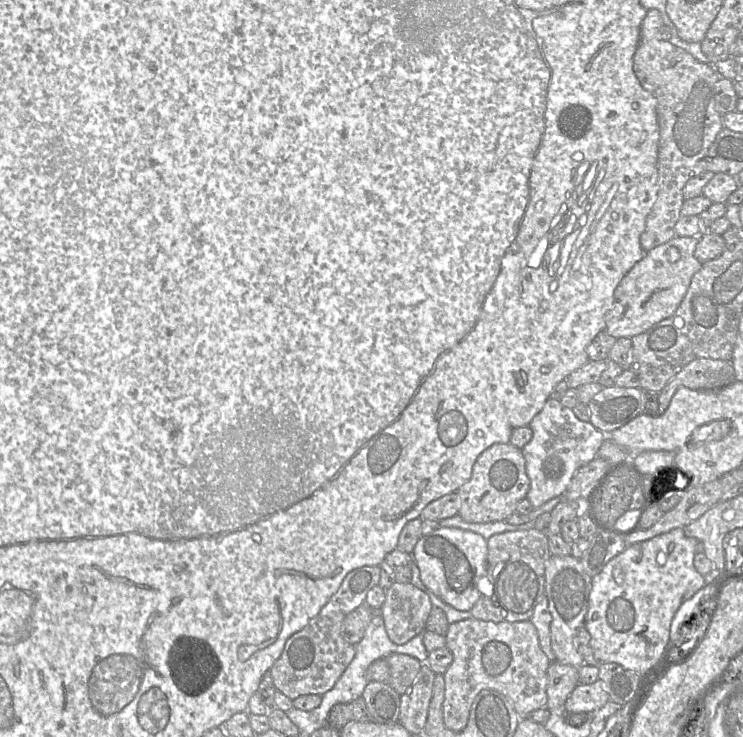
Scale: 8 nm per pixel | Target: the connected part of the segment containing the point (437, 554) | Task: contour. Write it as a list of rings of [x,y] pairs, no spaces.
[[[442,527],[419,538],[412,552],[422,583],[443,602],[460,611],[470,611],[480,597],[478,582],[487,569],[487,540],[459,528]]]

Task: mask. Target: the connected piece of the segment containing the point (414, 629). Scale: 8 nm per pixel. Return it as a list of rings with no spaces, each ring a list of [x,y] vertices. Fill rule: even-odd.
[[[394,582],[381,607],[390,640],[402,645],[426,631],[432,607],[429,596],[412,583]]]

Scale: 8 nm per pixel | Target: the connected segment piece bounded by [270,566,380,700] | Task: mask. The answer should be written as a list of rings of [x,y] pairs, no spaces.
[[[363,566],[349,571],[319,613],[303,629],[288,638],[281,656],[270,668],[277,690],[294,700],[308,694],[323,695],[334,687],[356,652],[356,645],[348,643],[342,635],[342,623],[350,612],[364,603],[367,592],[374,586],[379,585],[379,577],[379,566]]]

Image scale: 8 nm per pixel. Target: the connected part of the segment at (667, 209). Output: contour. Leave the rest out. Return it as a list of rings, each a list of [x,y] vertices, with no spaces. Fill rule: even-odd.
[[[657,9],[647,11],[642,22],[640,41],[633,57],[633,70],[641,86],[657,100],[657,119],[659,125],[658,151],[658,193],[646,219],[646,227],[640,237],[644,251],[664,244],[675,236],[675,225],[681,217],[684,203],[683,188],[687,181],[705,172],[705,157],[717,135],[724,128],[723,115],[716,108],[714,87],[720,79],[713,65],[699,62],[690,53],[661,39],[660,28],[664,25],[662,15]]]

